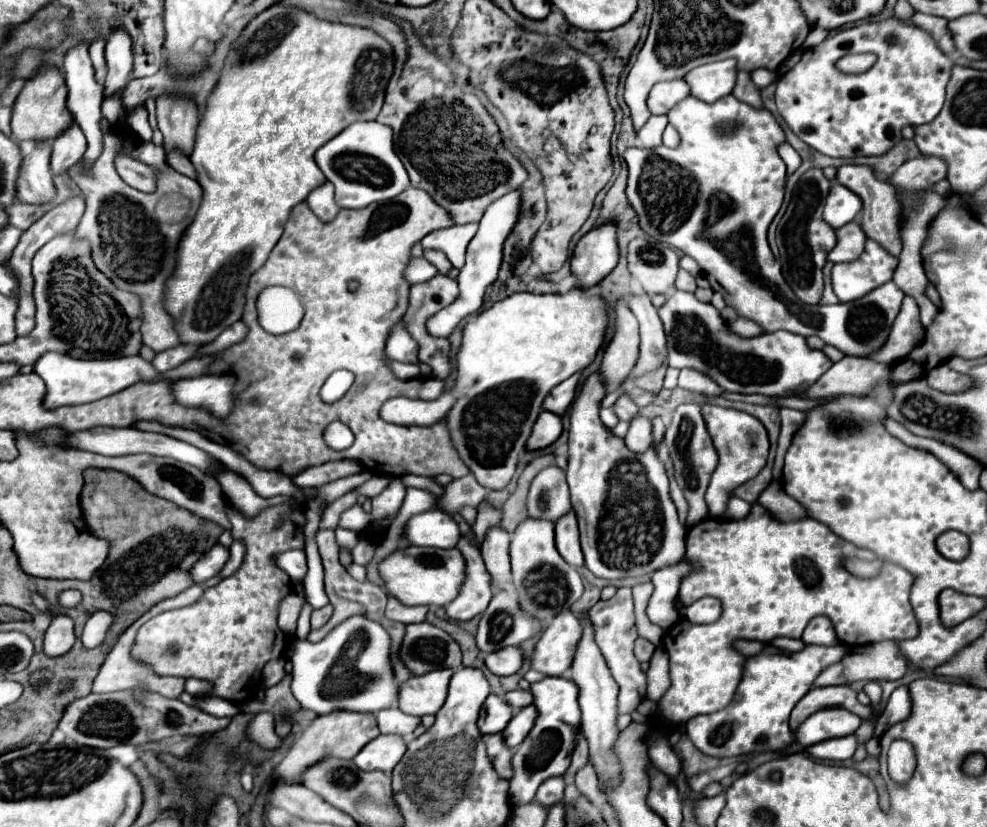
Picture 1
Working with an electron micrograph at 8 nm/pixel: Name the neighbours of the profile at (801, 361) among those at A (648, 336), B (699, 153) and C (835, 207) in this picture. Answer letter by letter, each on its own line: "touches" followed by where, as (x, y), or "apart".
A: touches (664, 332)
B: touches (786, 331)
C: apart

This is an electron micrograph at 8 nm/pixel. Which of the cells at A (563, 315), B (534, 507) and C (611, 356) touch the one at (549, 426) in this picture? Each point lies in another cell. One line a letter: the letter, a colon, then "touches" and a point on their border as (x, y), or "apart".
A: touches (532, 429)
B: apart
C: apart

